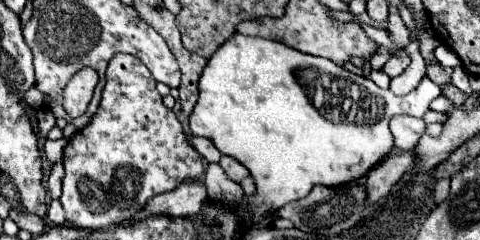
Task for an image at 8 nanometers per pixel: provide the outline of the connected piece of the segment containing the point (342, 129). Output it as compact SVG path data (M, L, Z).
M234 34L232 38L228 38L208 60L202 76L200 76L200 84L198 84L200 96L198 96L198 104L194 106L194 112L190 114L190 130L194 136L202 136L202 138L210 138L214 142L214 146L222 152L228 154L232 158L236 158L240 164L244 164L250 174L256 180L258 186L258 194L256 194L256 202L254 208L258 214L268 214L278 210L280 206L304 198L310 188L314 184L328 184L328 186L336 186L336 184L344 184L346 180L356 180L356 176L364 176L366 172L370 172L370 168L374 164L378 164L392 148L392 132L388 128L388 122L392 116L396 114L408 114L408 116L424 116L430 110L430 102L438 96L442 96L440 86L434 84L428 76L424 76L424 80L418 84L416 90L412 90L408 96L394 96L390 90L380 90L370 78L364 76L356 76L348 70L344 70L342 66L334 64L332 60L326 58L318 58L318 56L310 56L304 52L298 52L282 42L274 42L274 40L266 40L266 38L252 38L252 36L244 36L244 34Z

